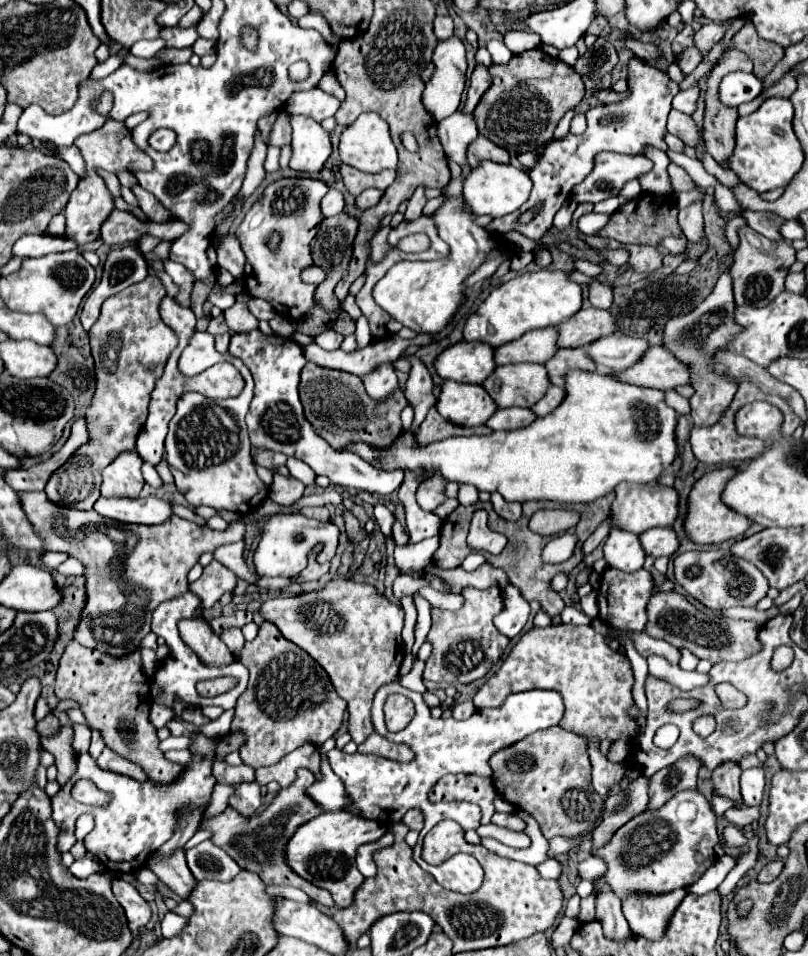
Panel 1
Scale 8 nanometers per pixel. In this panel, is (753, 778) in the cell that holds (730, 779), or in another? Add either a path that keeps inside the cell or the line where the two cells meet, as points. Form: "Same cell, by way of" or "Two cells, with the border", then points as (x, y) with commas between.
Two cells, with the border (743, 770), (740, 779), (743, 802)

